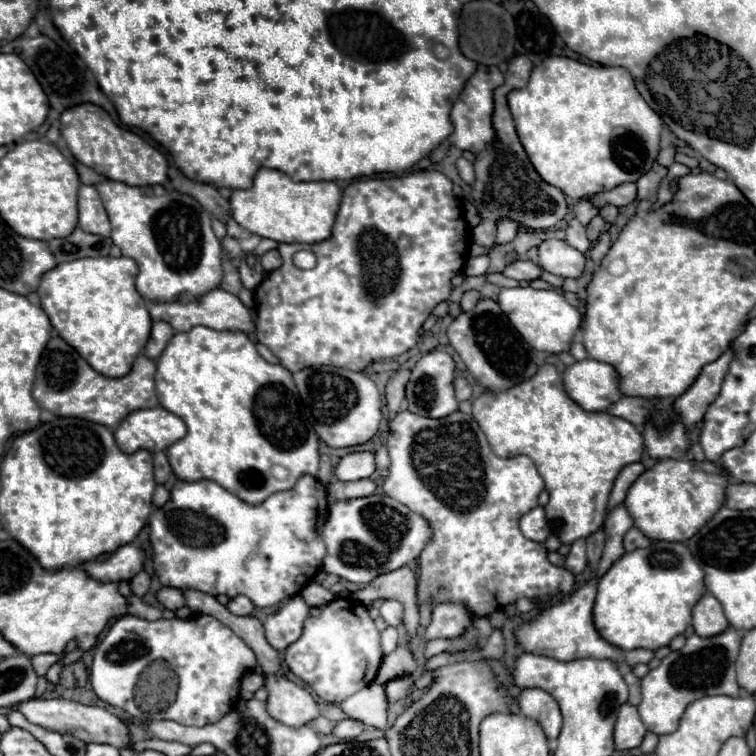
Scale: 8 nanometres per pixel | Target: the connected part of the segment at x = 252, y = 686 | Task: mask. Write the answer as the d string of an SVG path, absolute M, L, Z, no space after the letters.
M250 673L250 675L248 675L248 677L244 677L244 681L242 681L240 697L242 697L244 701L252 699L252 697L254 697L254 693L256 693L262 685L264 685L264 675L262 675L262 673Z

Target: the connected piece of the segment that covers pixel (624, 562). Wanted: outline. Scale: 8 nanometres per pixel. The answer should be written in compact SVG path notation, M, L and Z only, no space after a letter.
M654 541L646 549L624 553L600 579L594 603L598 633L622 651L666 647L692 623L692 609L706 593L704 571L684 543Z

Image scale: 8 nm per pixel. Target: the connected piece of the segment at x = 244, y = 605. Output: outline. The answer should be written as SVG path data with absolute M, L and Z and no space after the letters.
M238 595L238 597L230 599L228 609L230 609L234 615L250 615L250 613L252 613L252 609L254 609L254 605L252 605L252 601L250 601L248 597Z

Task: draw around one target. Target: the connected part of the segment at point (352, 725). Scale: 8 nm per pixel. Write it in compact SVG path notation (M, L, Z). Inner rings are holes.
M344 719L344 721L336 723L336 727L332 729L332 735L342 739L342 741L356 739L360 733L362 733L362 723L354 721L354 719Z

